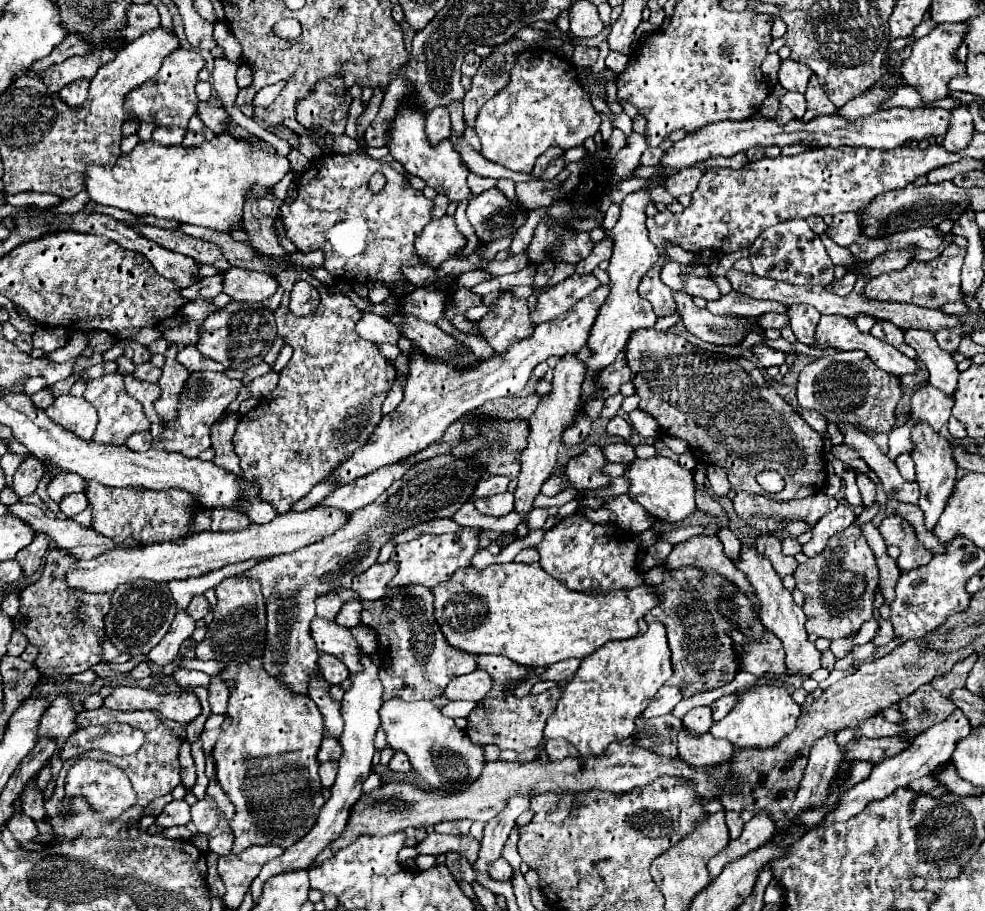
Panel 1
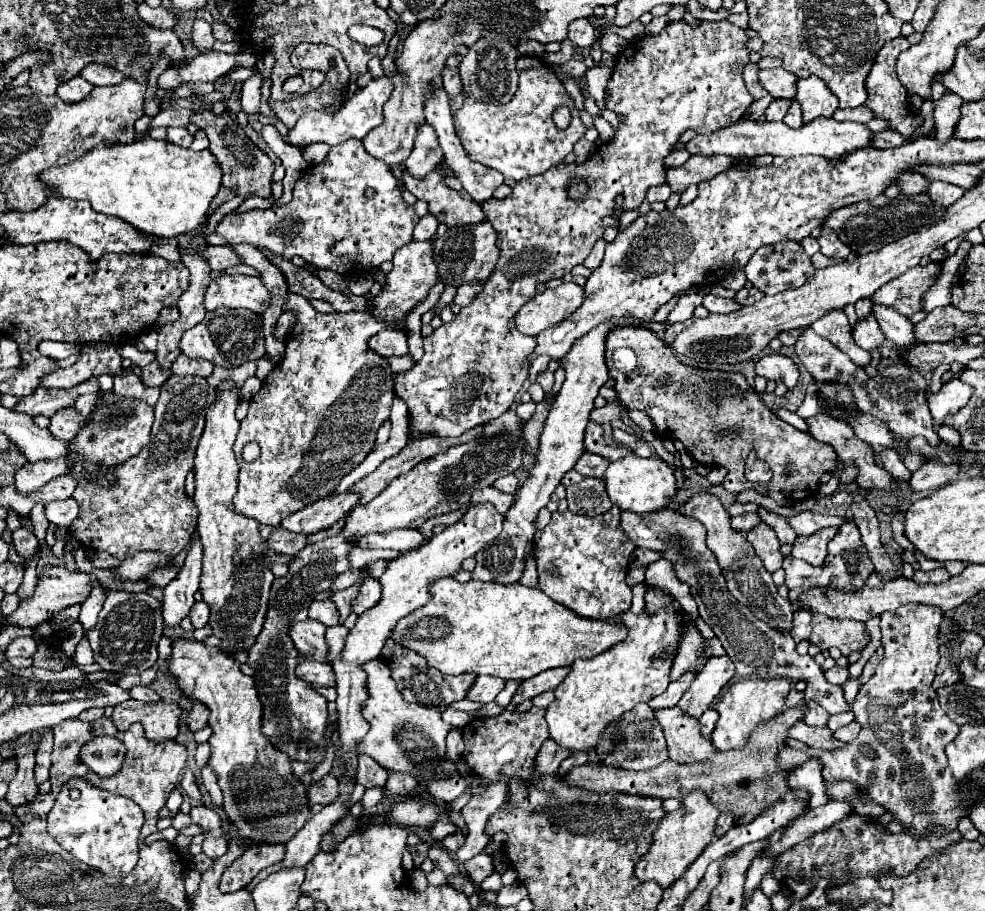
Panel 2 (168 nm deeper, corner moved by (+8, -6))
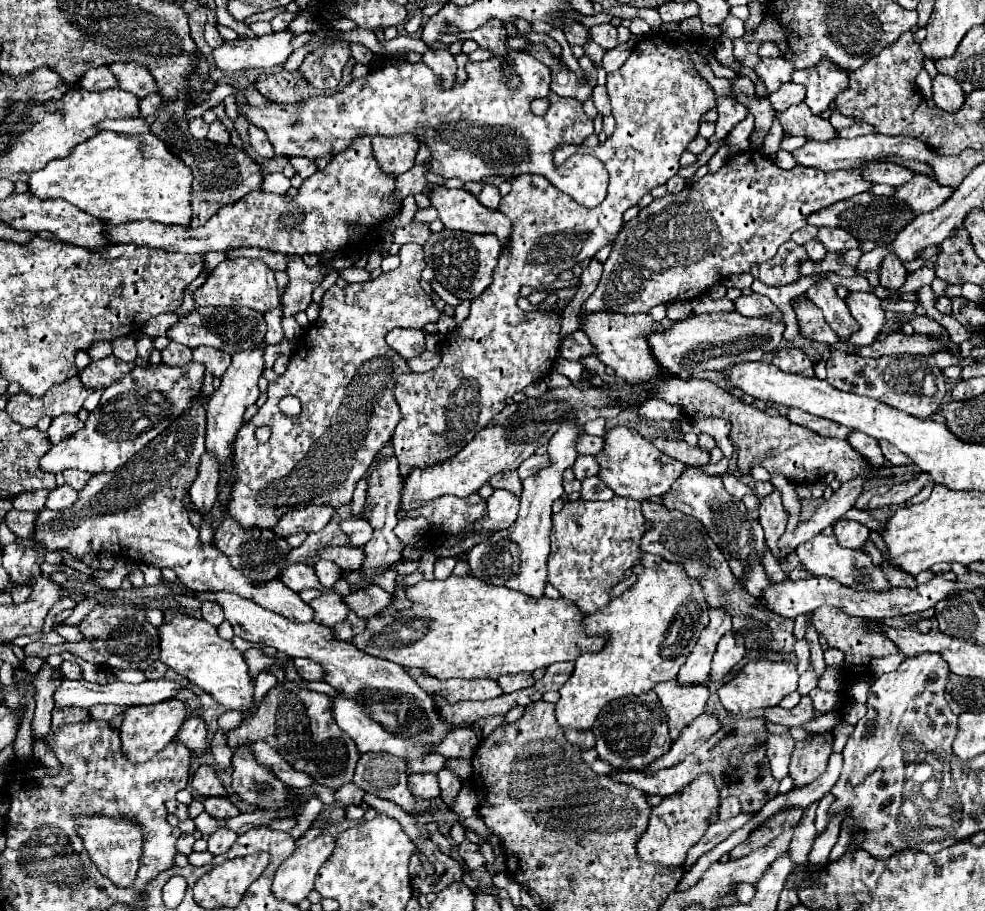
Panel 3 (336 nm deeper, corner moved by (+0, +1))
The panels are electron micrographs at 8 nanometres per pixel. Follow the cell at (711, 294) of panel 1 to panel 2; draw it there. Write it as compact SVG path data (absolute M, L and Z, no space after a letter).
M713 294L705 296L703 306L713 314L729 314L729 312L735 312L735 310L741 308L739 302L735 302L735 298L719 298L719 296L713 296Z

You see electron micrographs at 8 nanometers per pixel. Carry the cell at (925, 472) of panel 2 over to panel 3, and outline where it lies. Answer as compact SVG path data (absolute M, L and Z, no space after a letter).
M921 471L917 477L893 485L883 485L875 487L869 491L863 491L855 503L857 509L877 509L877 507L887 507L887 505L901 505L907 503L913 495L917 495L925 485L929 485L933 479L929 473Z

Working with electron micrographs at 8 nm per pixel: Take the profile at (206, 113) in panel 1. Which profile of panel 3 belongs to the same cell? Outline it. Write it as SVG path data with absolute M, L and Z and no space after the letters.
M135 117L135 119L117 119L117 121L109 121L109 123L99 123L99 129L137 135L137 133L147 133L151 129L151 125L145 119Z

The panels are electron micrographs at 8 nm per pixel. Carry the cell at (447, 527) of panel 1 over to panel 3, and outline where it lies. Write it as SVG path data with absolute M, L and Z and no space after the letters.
M347 519L341 523L341 529L349 535L353 545L365 545L373 537L373 527L365 519Z

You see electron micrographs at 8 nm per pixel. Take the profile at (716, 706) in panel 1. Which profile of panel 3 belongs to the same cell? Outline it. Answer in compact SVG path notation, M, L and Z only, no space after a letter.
M703 713L697 717L681 735L677 741L673 741L673 747L669 755L663 755L653 763L653 767L647 767L647 771L659 771L663 767L671 767L679 761L683 761L687 755L691 755L695 749L699 749L711 735L715 735L721 729L721 721L717 713Z

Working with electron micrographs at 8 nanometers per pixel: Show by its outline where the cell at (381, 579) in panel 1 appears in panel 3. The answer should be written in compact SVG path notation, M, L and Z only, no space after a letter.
M369 585L367 589L359 589L345 597L349 609L353 609L359 617L367 617L367 619L381 613L391 601L393 601L391 593L379 585Z

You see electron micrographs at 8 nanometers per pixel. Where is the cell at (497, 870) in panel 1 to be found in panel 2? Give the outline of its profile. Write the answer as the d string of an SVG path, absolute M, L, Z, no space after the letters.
M481 852L477 856L473 856L469 862L463 864L463 870L467 872L467 876L475 882L475 884L481 884L491 872L493 872L493 860Z

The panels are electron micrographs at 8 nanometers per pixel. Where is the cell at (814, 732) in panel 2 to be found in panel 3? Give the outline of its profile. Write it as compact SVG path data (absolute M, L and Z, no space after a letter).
M809 695L801 697L799 705L795 705L793 709L783 709L783 707L771 707L769 711L765 711L765 717L773 723L785 725L787 729L791 727L803 727L807 723L811 723L815 719L815 707Z

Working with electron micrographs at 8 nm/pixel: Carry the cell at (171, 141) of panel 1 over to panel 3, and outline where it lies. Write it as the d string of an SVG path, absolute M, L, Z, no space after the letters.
M201 117L199 119L189 119L189 133L195 139L205 139L207 137L207 129L209 129L209 125Z

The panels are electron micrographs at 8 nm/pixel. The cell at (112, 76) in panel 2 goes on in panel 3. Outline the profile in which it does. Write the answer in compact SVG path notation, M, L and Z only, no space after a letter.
M111 63L109 69L123 91L131 91L141 99L149 93L157 93L157 85L153 83L147 67L141 67L139 63Z

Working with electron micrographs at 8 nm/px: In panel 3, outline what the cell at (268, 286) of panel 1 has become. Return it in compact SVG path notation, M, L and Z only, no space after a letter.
M229 259L219 263L213 273L207 277L207 281L193 293L195 297L195 305L207 307L251 307L255 311L267 313L275 307L279 307L281 303L281 295L273 277L273 271L269 267L265 267L265 263L261 263L259 259Z

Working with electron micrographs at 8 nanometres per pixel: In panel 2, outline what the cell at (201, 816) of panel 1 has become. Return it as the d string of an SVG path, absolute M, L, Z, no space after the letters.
M195 806L191 810L191 820L195 824L199 824L201 828L205 828L205 830L215 830L215 828L221 828L223 826L221 816L215 810L207 808L207 806Z

